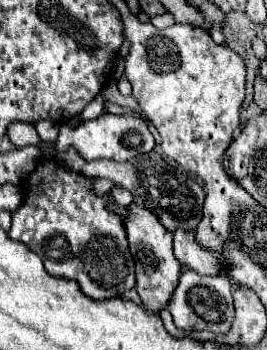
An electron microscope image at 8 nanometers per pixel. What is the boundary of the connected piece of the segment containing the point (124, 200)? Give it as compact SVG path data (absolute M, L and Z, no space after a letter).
M122 187L112 189L112 197L114 197L114 201L116 201L118 205L124 205L124 207L128 207L128 205L134 201L132 193L130 193L130 191L126 191L126 189L122 189Z

